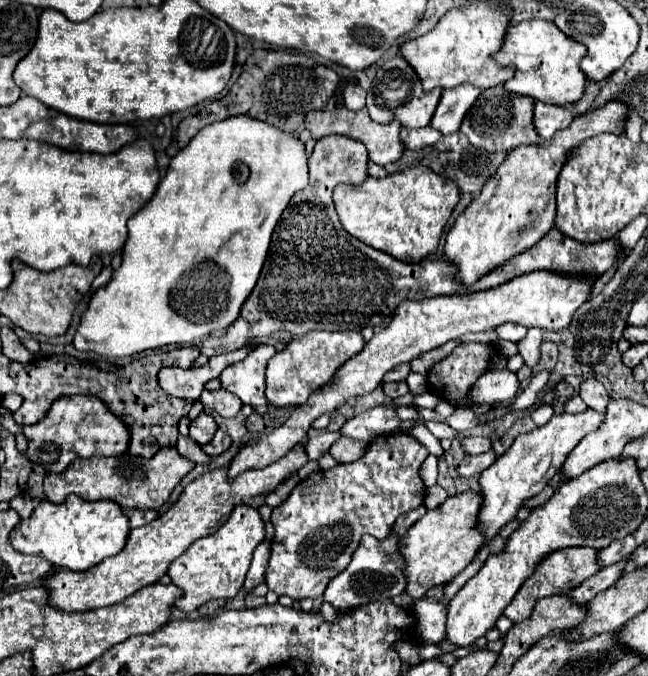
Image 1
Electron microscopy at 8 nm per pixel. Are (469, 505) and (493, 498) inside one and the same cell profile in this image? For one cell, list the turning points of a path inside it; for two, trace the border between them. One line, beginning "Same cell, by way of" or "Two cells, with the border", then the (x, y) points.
Two cells, with the border (481, 492), (482, 502), (481, 509), (478, 514), (478, 527), (481, 528), (482, 535), (485, 537), (486, 543)

